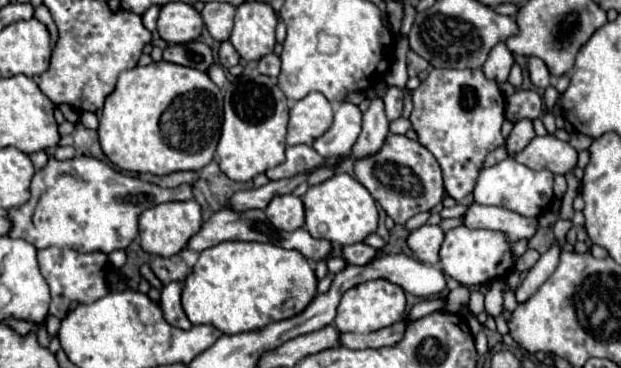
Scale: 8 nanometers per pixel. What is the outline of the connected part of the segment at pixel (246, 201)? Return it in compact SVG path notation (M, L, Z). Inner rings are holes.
M296 175L296 177L290 177L290 179L280 179L280 181L268 181L260 189L234 193L232 199L228 201L228 205L234 207L236 211L242 211L242 209L266 209L268 203L274 197L292 193L294 187L298 187L302 181L304 181L304 175Z

